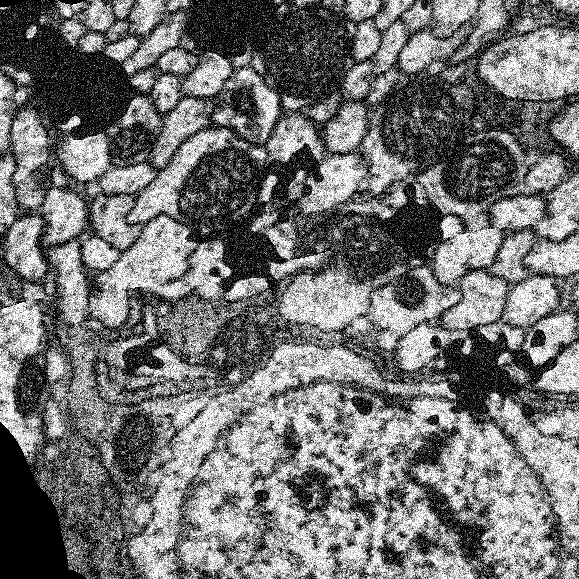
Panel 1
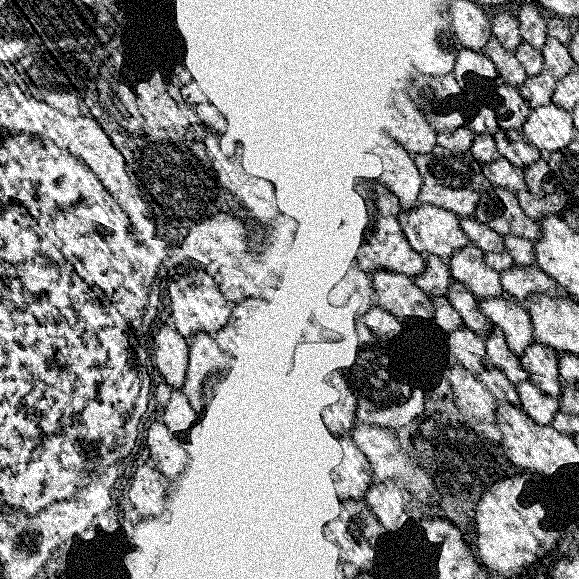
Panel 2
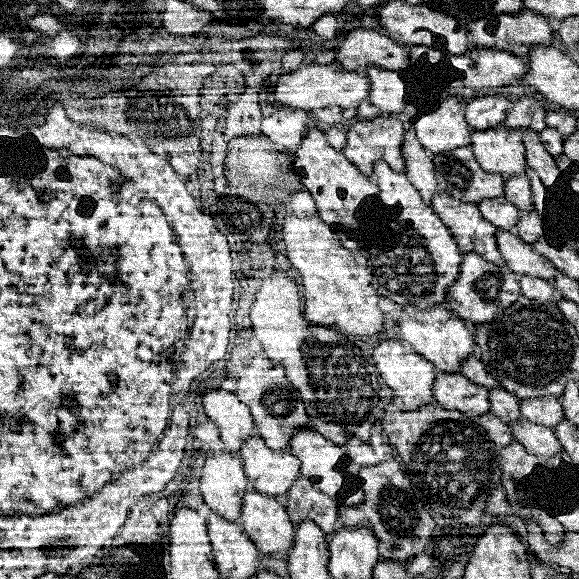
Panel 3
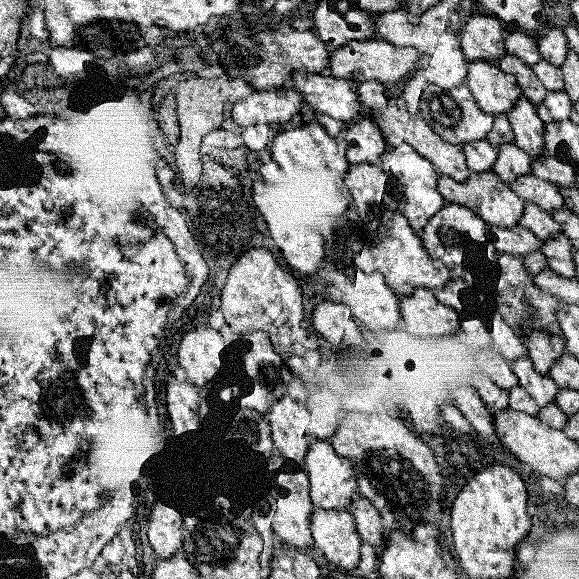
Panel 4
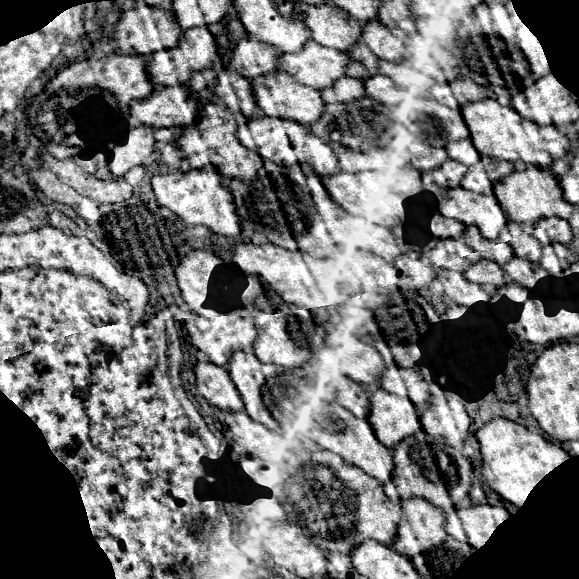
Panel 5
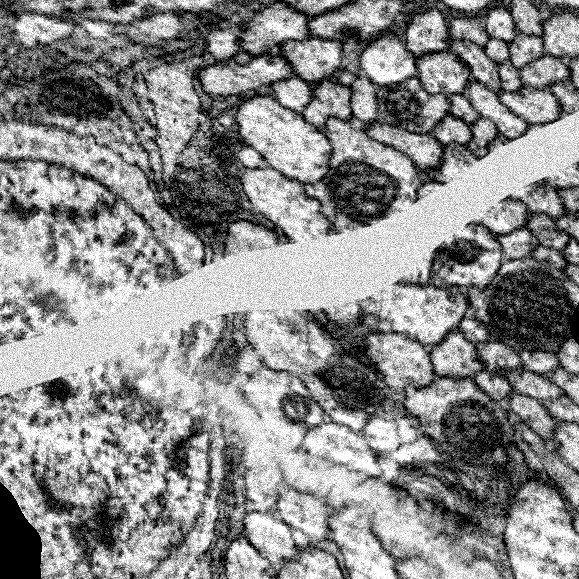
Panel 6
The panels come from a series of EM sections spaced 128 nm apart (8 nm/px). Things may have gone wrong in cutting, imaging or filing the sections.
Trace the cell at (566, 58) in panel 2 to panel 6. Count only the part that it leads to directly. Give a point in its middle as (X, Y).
(523, 49)

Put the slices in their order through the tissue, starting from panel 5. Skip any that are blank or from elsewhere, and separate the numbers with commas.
5, 2, 4, 6, 1, 3

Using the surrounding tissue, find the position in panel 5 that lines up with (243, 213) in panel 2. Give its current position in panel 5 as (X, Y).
(225, 243)

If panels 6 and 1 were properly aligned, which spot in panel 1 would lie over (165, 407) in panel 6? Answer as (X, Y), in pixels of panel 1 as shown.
(386, 441)

